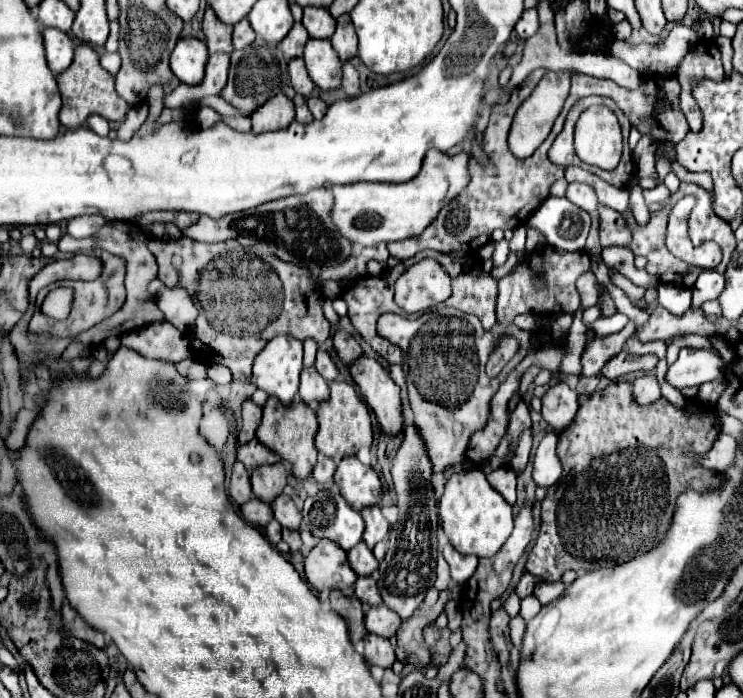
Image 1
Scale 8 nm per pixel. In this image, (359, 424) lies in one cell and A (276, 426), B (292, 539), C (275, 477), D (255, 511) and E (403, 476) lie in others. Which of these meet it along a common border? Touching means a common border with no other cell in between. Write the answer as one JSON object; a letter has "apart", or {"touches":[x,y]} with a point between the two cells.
{"A":{"touches":[315,431]},"B":"apart","C":"apart","D":"apart","E":"apart"}

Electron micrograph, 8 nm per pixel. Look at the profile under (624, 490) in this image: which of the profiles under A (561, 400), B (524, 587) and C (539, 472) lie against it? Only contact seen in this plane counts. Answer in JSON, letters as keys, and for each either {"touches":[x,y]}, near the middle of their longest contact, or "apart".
{"A":{"touches":[575,415]},"B":{"touches":[534,575]},"C":{"touches":[559,460]}}

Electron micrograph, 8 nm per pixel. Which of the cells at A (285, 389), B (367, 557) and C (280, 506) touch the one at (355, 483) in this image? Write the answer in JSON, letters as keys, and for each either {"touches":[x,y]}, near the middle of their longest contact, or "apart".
{"A":"apart","B":"apart","C":"apart"}

